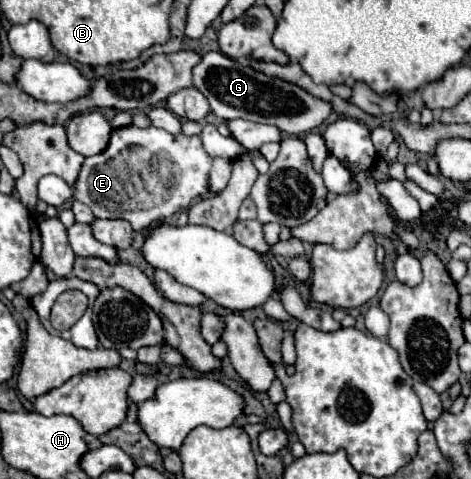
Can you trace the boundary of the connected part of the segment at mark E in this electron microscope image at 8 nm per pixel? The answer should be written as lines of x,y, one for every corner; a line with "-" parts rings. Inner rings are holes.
127,125
113,129
109,147
103,153
85,157
73,187
73,197
89,205
99,219
125,219
135,231
145,231
173,213
187,209
189,203
207,193
209,169
211,157
203,149
199,137
171,135
157,127
139,129
-
177,167
179,179
175,175
-
133,173
139,177
131,177

